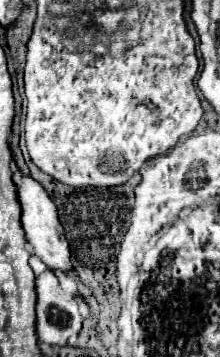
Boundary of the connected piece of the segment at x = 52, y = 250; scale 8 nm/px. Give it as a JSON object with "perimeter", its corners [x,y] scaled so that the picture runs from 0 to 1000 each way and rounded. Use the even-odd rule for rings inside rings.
{"perimeter":[[[91,487],[91,499],[73,504],[73,538],[82,538],[82,566],[100,583],[100,639],[118,650],[118,672],[155,689],[164,717],[245,762],[309,762],[327,751],[318,739],[318,683],[291,661],[291,639],[264,616],[264,594],[245,566],[227,560],[218,538],[191,527],[182,510],[164,510],[145,493]]]}

